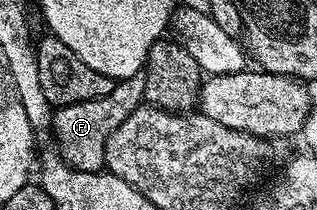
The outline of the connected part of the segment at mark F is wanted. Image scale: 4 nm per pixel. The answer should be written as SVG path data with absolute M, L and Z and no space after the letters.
M143 74L135 75L129 79L121 79L113 86L112 91L106 97L94 101L82 101L74 105L55 108L52 117L51 134L56 134L58 154L69 167L79 171L103 172L106 164L106 141L134 109L138 109L144 103L144 90L146 81Z

